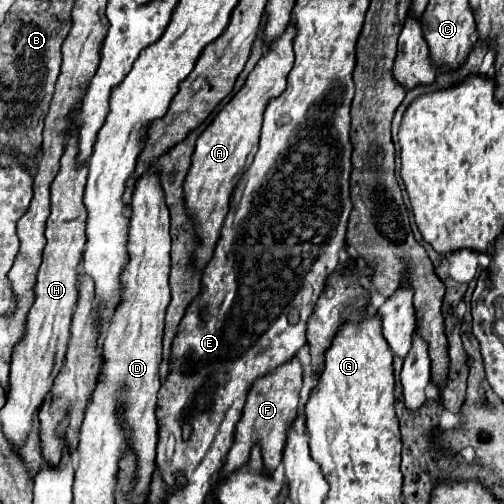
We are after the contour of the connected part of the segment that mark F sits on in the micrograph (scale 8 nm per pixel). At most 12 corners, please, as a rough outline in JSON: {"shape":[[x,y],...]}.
{"shape":[[282,364],[248,392],[220,480],[260,446],[264,474],[282,462],[298,414],[302,366]]}

